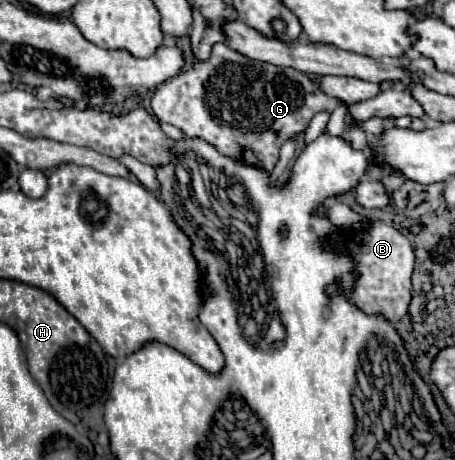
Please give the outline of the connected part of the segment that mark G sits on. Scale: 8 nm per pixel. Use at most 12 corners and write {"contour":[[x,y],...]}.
{"contour":[[226,44],[152,96],[160,122],[274,170],[340,100]]}

